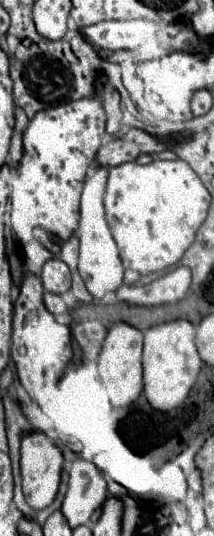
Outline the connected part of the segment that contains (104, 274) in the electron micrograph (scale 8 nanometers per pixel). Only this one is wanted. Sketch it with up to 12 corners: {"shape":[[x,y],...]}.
{"shape":[[96,166],[80,202],[78,272],[100,300],[124,268],[104,218],[108,170]]}

